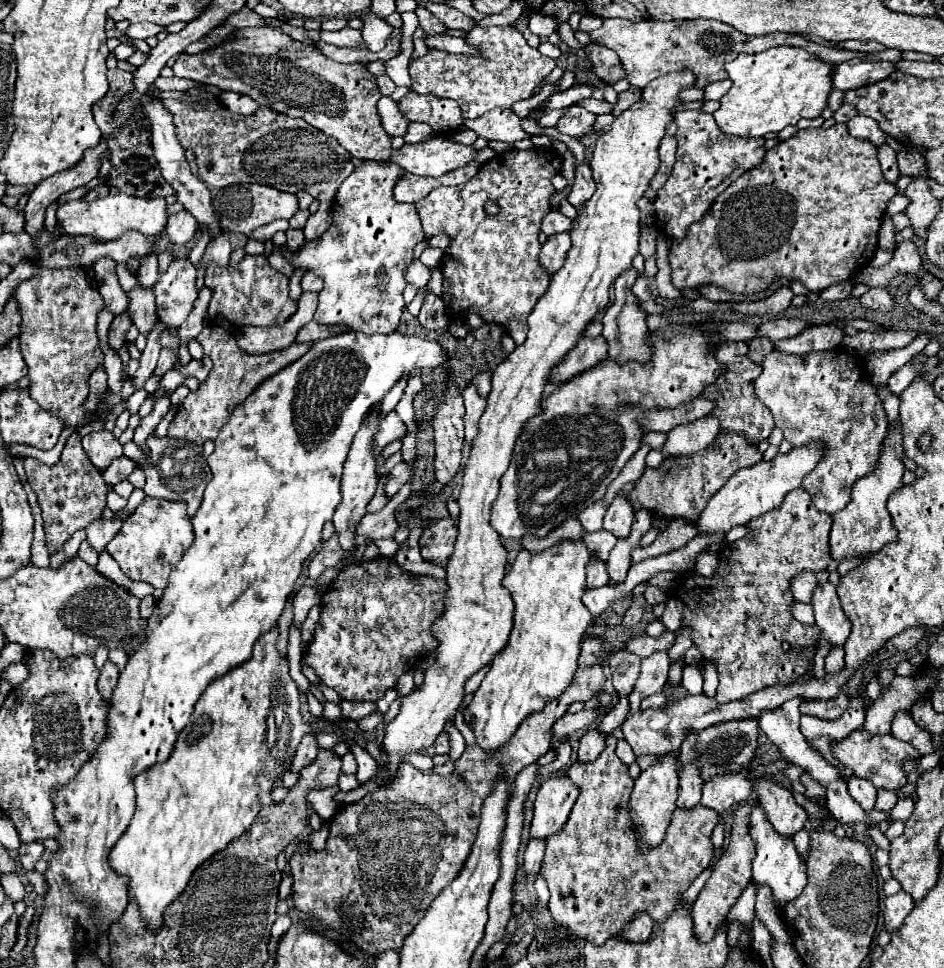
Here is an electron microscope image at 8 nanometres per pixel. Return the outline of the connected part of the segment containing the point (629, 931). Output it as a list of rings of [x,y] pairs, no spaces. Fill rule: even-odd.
[[[639,914],[629,926],[625,926],[621,936],[631,942],[645,942],[651,936],[651,928],[653,928],[653,918],[647,914]]]

